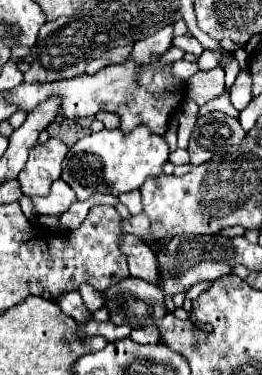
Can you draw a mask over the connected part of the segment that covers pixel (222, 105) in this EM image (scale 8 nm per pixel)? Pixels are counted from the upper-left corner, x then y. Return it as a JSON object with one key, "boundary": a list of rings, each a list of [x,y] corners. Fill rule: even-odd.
{"boundary":[[[226,92],[222,96],[218,96],[218,98],[214,98],[214,100],[210,100],[210,102],[206,102],[204,106],[200,107],[198,117],[204,116],[208,112],[214,112],[214,110],[220,110],[220,112],[224,112],[228,116],[238,116],[238,110],[232,106],[232,102],[230,102],[230,98],[228,98]]]}

